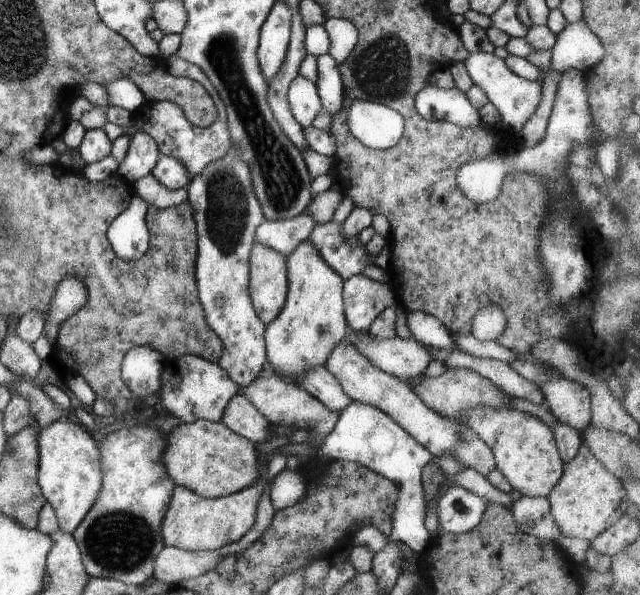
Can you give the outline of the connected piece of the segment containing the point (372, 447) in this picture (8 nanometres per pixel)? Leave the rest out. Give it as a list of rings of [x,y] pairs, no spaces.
[[[352,401],[339,413],[337,423],[316,449],[317,462],[327,464],[341,460],[360,463],[397,485],[397,501],[391,513],[388,539],[405,543],[418,556],[433,538],[423,526],[425,495],[421,487],[421,469],[432,457],[425,447],[405,433],[386,413],[358,401]]]

